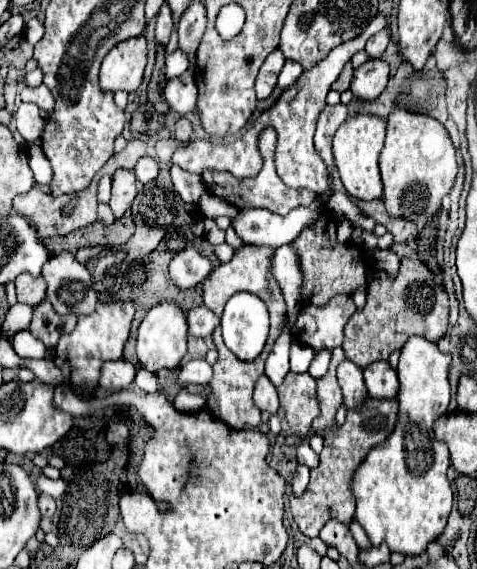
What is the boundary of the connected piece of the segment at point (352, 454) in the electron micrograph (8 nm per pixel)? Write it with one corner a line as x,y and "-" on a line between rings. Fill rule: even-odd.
368,397
360,407
348,409
346,421
338,427
324,431
324,449
320,453
318,467
310,469
310,483
308,489
296,497
290,493
290,511
298,525
298,529
306,537
318,537
320,529
330,521
336,519
344,525
354,521
354,497
350,491
350,479
356,471
356,465
366,457
372,445
378,445
392,433
396,425
396,399
372,399

